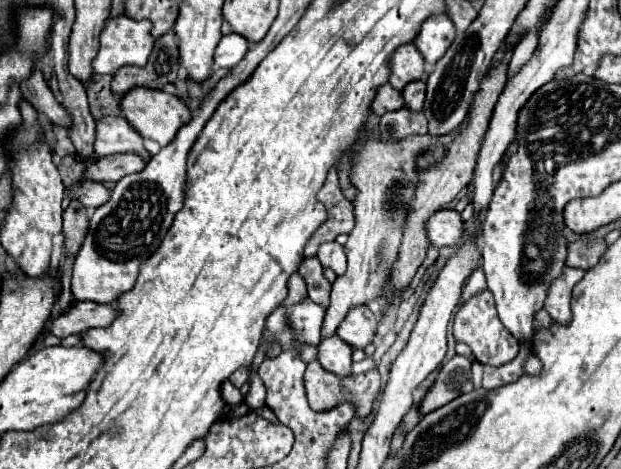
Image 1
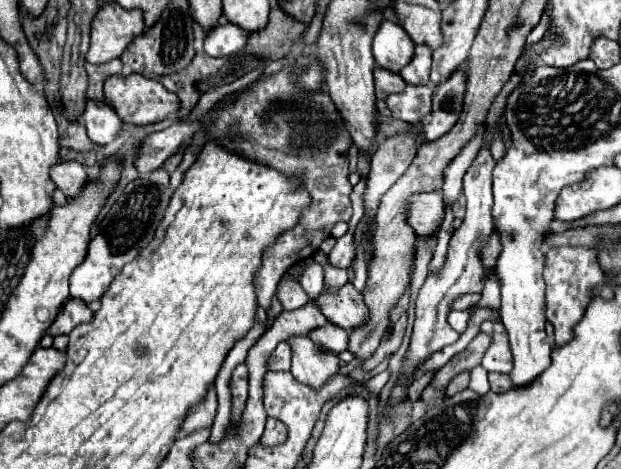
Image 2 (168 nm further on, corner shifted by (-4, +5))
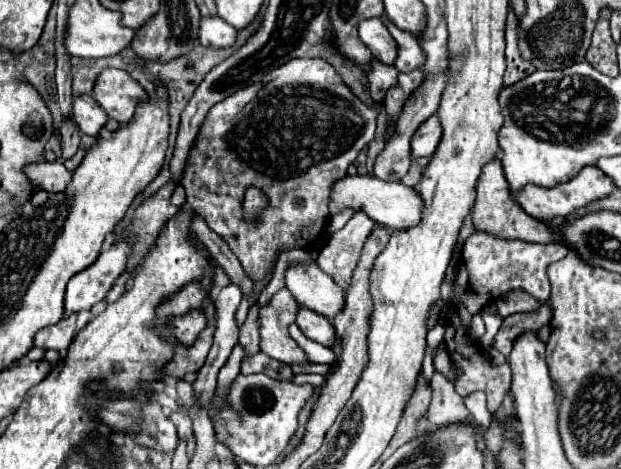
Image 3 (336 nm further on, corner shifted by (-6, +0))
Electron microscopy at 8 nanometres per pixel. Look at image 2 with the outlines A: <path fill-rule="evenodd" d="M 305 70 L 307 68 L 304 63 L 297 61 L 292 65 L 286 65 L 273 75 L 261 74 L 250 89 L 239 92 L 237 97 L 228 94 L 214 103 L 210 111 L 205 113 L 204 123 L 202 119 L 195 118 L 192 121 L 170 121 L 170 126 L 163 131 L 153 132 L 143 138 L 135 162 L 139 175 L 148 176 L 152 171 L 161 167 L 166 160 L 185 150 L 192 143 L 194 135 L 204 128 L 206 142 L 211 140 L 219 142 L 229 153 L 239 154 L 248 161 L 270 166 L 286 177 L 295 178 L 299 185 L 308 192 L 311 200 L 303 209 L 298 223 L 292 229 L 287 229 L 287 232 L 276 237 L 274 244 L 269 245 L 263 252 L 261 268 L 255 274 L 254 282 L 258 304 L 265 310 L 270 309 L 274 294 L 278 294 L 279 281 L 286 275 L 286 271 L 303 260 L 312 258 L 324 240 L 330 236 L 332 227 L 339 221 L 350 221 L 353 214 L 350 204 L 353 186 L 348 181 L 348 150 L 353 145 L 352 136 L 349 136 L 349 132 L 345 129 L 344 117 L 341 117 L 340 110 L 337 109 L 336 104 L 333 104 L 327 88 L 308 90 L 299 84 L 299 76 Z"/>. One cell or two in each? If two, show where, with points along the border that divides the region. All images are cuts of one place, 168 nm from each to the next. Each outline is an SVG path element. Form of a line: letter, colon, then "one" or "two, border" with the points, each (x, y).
A: one

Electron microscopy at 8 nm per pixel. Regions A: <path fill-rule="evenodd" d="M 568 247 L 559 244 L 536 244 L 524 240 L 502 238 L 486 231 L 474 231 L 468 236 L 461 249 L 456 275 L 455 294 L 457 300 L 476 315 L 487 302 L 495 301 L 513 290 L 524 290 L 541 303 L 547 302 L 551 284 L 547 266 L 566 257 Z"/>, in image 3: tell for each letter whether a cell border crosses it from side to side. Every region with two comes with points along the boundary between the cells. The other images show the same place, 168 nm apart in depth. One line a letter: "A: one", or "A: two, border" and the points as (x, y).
A: one

